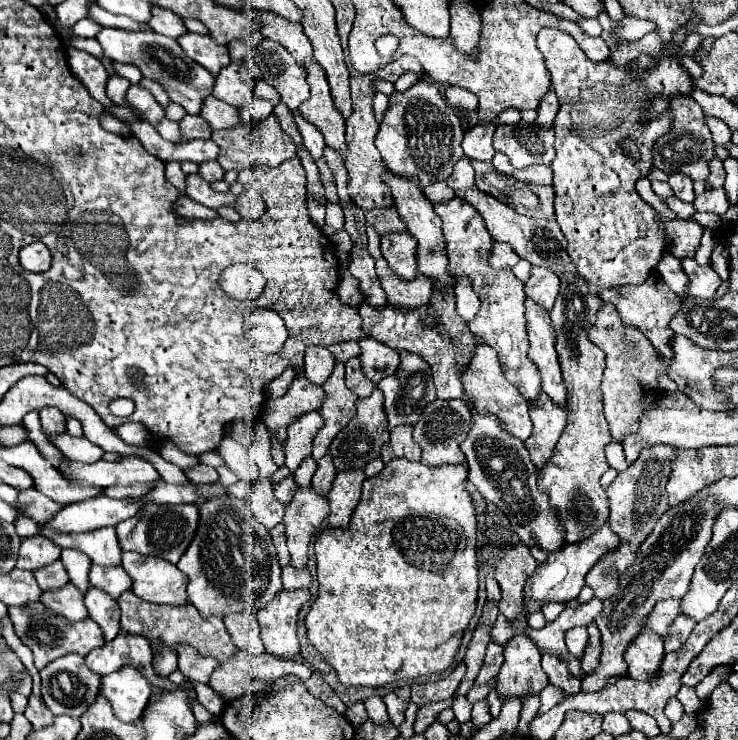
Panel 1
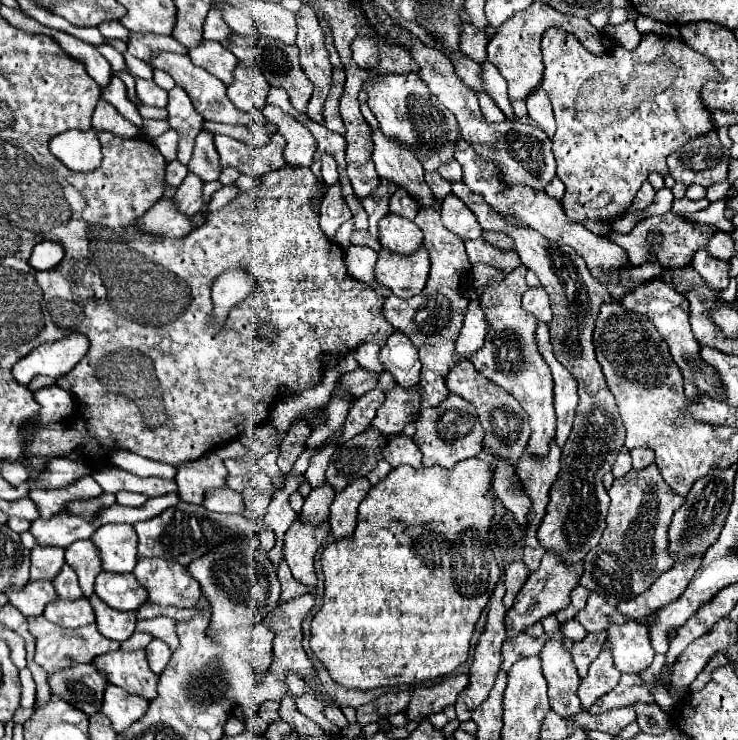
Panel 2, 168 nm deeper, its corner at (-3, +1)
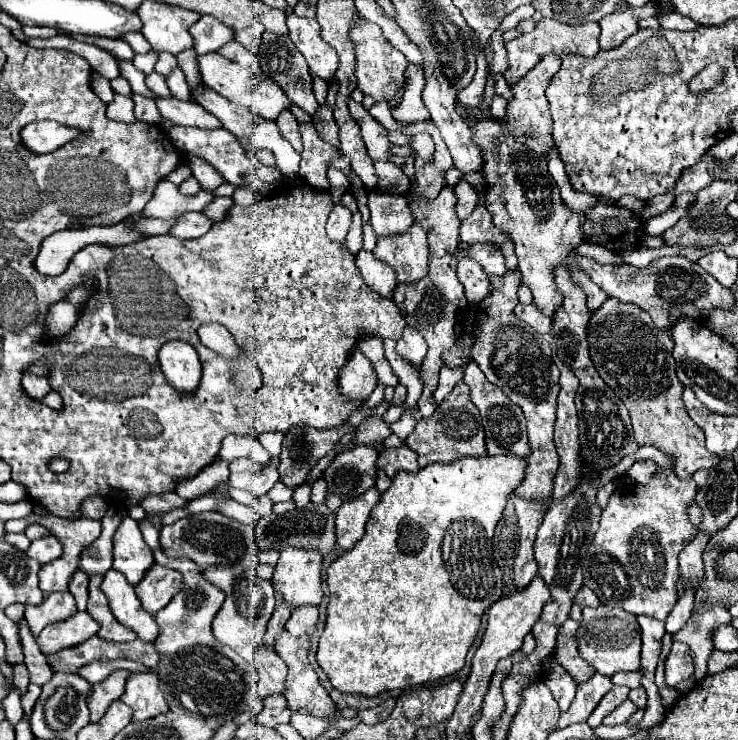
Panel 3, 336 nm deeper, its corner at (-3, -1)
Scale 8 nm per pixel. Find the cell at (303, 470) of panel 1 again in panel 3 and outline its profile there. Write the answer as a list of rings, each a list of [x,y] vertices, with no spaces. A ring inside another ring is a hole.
[[[300,485],[298,489],[294,489],[294,503],[298,505],[298,507],[306,507],[308,503],[310,503],[310,485]]]

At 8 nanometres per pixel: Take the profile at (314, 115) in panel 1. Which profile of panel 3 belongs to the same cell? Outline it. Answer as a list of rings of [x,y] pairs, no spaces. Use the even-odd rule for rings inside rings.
[[[296,13],[288,15],[288,29],[290,39],[298,47],[298,51],[308,61],[310,73],[324,81],[332,81],[338,69],[338,55],[336,51],[320,37],[318,21],[312,17],[298,17]]]

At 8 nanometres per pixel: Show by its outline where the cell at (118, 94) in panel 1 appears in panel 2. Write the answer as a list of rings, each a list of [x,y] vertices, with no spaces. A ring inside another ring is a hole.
[[[140,105],[140,107],[138,107],[138,111],[140,111],[140,115],[142,115],[144,119],[168,119],[166,109],[158,109],[158,107]]]

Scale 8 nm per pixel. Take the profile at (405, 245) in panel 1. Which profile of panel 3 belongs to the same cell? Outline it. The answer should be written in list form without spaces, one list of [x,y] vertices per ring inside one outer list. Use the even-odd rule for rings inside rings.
[[[368,191],[368,209],[370,225],[378,237],[402,235],[414,223],[406,197],[392,197],[386,193]]]

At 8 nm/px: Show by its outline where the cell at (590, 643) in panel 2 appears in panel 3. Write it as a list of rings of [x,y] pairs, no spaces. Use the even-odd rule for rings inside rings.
[[[568,619],[558,635],[558,645],[554,649],[554,659],[572,673],[572,677],[576,679],[576,683],[584,683],[594,675],[594,669],[588,667],[588,663],[580,657],[578,653],[578,639],[576,639],[576,631],[578,631],[578,623]]]

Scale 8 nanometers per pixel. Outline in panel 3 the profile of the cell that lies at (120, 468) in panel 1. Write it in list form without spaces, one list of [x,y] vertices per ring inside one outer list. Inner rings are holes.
[[[174,491],[170,493],[160,493],[160,495],[146,495],[140,505],[146,509],[146,513],[150,511],[162,511],[162,515],[170,509],[176,509],[176,507],[184,507],[186,501],[182,497],[178,497]]]

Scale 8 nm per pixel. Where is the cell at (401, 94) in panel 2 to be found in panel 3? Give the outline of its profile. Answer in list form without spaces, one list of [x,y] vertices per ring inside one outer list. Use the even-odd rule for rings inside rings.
[[[366,21],[352,27],[352,39],[356,43],[358,89],[376,101],[392,101],[400,91],[406,89],[406,83],[408,83],[406,75],[404,75],[406,67],[408,67],[406,57],[384,39],[382,29],[378,29],[376,25],[366,23]]]

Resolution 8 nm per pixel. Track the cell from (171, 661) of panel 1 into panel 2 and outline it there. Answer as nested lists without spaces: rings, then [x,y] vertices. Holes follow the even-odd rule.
[[[136,631],[130,639],[126,639],[126,643],[122,643],[122,649],[126,649],[126,651],[138,651],[138,649],[144,649],[150,641],[152,641],[152,637],[148,633]]]

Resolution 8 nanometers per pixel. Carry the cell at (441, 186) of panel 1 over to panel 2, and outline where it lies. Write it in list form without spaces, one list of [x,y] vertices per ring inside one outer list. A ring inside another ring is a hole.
[[[426,173],[424,177],[426,177],[426,183],[438,201],[442,201],[450,193],[450,183],[440,173]]]

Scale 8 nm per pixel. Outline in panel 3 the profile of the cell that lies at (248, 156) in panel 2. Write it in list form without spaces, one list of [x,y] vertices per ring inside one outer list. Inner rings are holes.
[[[174,125],[170,129],[170,139],[174,143],[174,147],[182,153],[182,155],[198,155],[202,159],[206,159],[222,177],[224,181],[228,183],[234,183],[234,185],[242,185],[242,183],[252,183],[254,179],[260,179],[260,181],[278,181],[280,179],[280,173],[278,169],[268,169],[264,165],[252,169],[248,163],[252,161],[252,157],[240,147],[240,143],[236,141],[236,137],[226,131],[226,129],[214,129],[214,131],[204,131],[204,129],[198,129],[198,127],[182,127],[182,125]]]

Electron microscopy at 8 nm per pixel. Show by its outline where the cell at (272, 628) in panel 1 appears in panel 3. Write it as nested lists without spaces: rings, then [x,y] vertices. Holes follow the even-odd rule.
[[[282,629],[276,637],[274,649],[278,651],[278,655],[282,657],[282,661],[288,665],[288,677],[286,677],[286,689],[284,689],[284,697],[288,701],[288,707],[292,711],[296,709],[306,709],[308,713],[316,715],[316,717],[330,717],[334,713],[334,701],[330,699],[328,691],[320,685],[316,671],[312,669],[310,661],[308,661],[308,647],[310,647],[310,639],[308,635],[304,637],[294,637],[290,635],[286,629]]]

